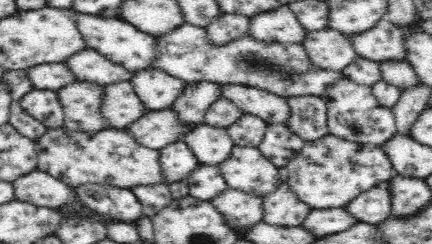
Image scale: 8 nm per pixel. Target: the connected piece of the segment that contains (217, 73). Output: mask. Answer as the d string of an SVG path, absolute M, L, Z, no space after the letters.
M188 23L181 24L154 39L156 39L156 48L154 48L156 56L149 68L162 69L185 83L212 81L219 85L244 84L282 97L321 96L330 84L334 84L340 76L343 76L341 71L336 72L314 66L308 59L302 43L287 45L264 43L246 34L225 45L212 45L206 37L204 27Z

